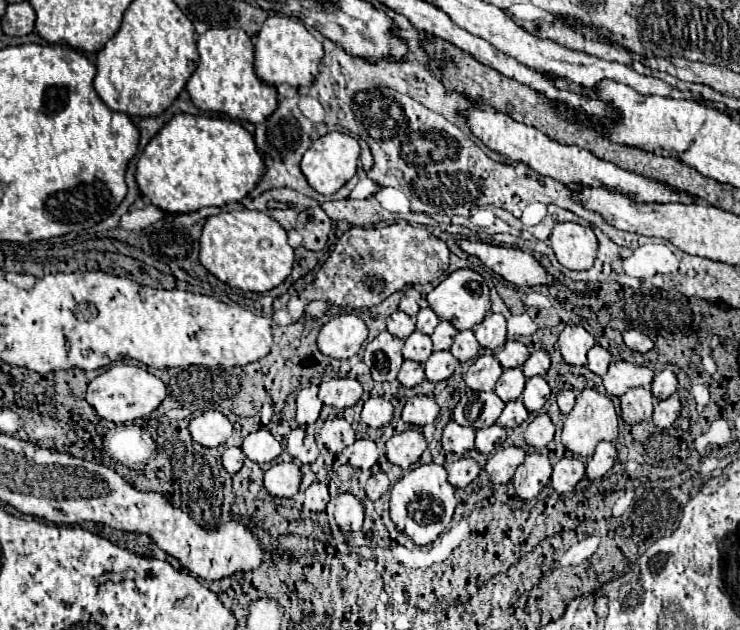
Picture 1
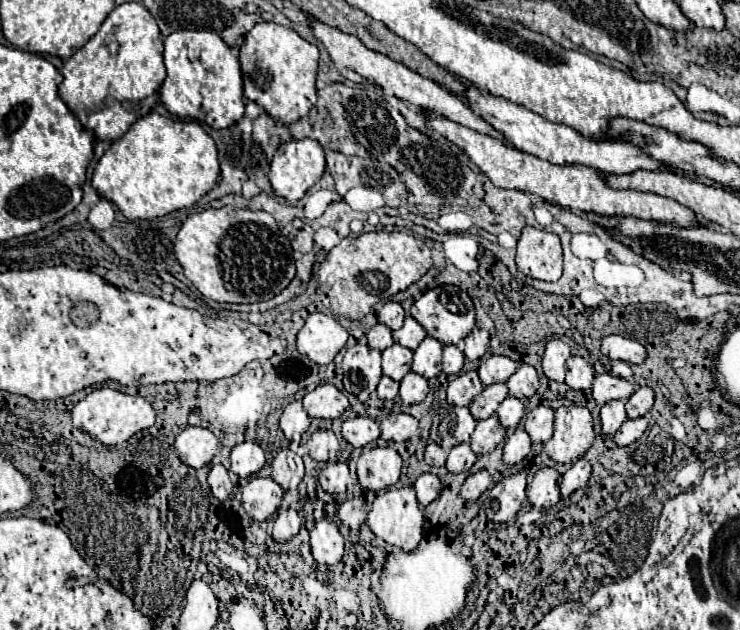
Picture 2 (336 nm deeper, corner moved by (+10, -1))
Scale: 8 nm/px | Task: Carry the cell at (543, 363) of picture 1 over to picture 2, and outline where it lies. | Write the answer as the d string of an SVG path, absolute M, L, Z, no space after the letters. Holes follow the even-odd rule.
M521 364L517 372L505 382L509 388L509 394L515 398L529 398L539 388L539 376L537 370L529 364Z

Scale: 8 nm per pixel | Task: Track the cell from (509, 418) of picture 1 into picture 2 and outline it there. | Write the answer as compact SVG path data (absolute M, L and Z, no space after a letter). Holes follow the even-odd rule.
M497 416L477 422L475 432L471 434L471 448L475 454L489 454L505 438L505 428Z

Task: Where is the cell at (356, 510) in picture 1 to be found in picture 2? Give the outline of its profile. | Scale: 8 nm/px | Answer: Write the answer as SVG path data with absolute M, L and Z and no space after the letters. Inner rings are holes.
M329 518L319 520L311 530L313 558L319 564L337 564L343 556L343 548L345 548L345 540L339 532L339 526Z

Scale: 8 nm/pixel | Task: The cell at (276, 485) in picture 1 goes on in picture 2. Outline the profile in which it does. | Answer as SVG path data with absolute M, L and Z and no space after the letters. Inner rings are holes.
M251 478L243 488L243 508L255 520L267 520L273 516L283 500L283 488L273 482L273 478Z

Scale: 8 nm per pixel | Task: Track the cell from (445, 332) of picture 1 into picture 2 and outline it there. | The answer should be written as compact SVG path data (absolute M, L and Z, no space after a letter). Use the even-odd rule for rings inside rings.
M427 336L415 350L413 356L413 372L425 376L425 378L433 378L441 372L441 350L443 344L431 336Z

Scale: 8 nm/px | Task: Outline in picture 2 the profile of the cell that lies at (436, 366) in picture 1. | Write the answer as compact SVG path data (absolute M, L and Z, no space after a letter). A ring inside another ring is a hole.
M409 372L403 380L401 380L401 388L399 388L399 396L405 404L415 404L425 400L429 392L429 380L417 372Z

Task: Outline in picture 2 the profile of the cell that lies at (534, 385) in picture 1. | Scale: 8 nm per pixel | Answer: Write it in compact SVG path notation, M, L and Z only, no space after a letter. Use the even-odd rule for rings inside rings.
M507 396L497 408L497 416L505 428L515 428L519 424L519 420L525 416L525 406L519 398Z

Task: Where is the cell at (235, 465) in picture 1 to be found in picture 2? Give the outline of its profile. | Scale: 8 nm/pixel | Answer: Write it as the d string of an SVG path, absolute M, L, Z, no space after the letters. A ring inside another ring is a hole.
M213 464L211 472L209 472L209 486L211 486L211 492L219 500L225 500L231 494L233 482L229 478L229 470L223 464Z

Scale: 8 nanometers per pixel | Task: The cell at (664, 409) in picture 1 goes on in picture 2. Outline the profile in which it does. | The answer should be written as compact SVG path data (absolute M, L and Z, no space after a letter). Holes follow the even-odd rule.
M641 416L641 418L633 418L633 420L625 420L623 426L617 430L617 434L613 436L613 440L619 446L627 446L633 444L635 440L639 440L643 436L643 432L649 426L649 416Z

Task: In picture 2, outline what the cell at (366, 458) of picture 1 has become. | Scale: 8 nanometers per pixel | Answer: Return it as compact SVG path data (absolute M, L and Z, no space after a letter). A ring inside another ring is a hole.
M329 462L319 474L319 482L325 492L345 492L349 484L349 466L345 462Z

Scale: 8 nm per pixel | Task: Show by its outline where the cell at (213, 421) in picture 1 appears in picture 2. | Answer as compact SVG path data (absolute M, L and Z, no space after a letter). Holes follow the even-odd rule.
M187 426L175 438L175 452L183 464L201 468L213 460L219 450L219 440L207 428Z

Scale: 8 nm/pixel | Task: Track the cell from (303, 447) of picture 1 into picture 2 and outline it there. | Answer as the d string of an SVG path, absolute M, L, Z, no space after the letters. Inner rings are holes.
M281 450L271 462L271 478L285 490L295 488L303 480L303 460L293 450Z

